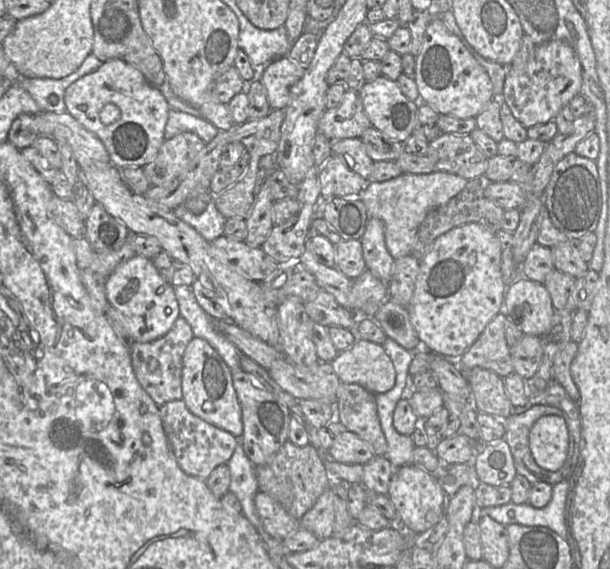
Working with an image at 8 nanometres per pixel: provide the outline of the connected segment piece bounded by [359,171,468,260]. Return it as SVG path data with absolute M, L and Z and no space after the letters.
M435 171L430 174L401 174L386 182L371 182L367 188L359 194L371 218L380 220L384 225L385 244L391 256L397 260L411 255L415 245L417 231L426 216L436 208L446 204L454 196L460 193L468 180L458 175Z

